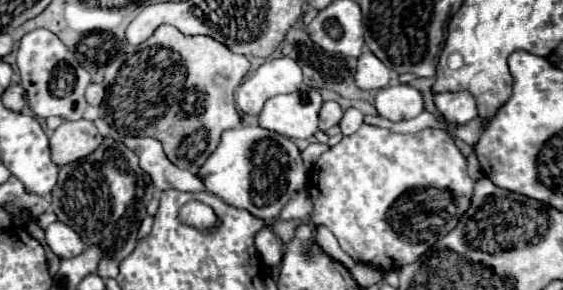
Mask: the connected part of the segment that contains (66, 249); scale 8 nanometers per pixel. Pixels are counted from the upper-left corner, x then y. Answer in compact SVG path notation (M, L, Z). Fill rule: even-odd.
M57 220L57 222L49 224L45 230L45 236L47 236L47 244L49 244L51 252L59 258L73 258L85 250L85 244L81 238L62 221Z

